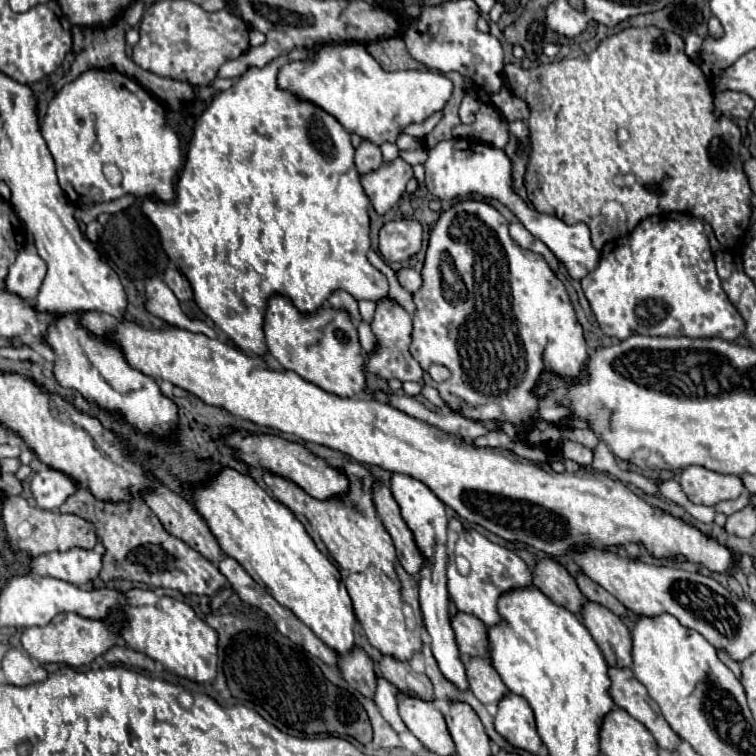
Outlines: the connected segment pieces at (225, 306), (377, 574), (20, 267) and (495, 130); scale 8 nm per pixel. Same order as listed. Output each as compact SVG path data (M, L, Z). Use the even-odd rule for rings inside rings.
M293 48L281 56L277 56L275 60L267 62L263 68L257 66L249 66L239 78L237 82L223 92L217 92L211 106L197 118L195 122L195 130L193 130L193 138L189 142L189 152L187 152L187 162L183 166L183 172L179 176L177 182L177 190L175 190L175 202L173 204L165 204L161 200L153 200L147 198L143 200L143 212L149 216L149 220L157 226L159 234L161 234L161 242L165 252L169 254L169 258L179 266L179 270L187 276L187 280L193 286L195 292L195 302L197 306L203 310L203 314L219 328L223 330L241 350L251 350L259 356L263 356L267 352L265 344L263 344L263 318L265 318L265 304L267 298L275 296L275 294L283 294L289 296L293 300L293 304L301 310L301 312L313 312L317 310L333 290L341 288L345 292L349 292L357 302L359 300L381 300L387 296L389 292L389 282L385 278L385 274L381 274L375 266L371 266L371 262L367 260L367 252L371 248L371 238L369 238L369 220L333 220L333 216L329 214L329 210L325 208L325 200L321 200L321 190L325 188L325 182L329 176L333 174L345 174L351 166L353 166L353 146L349 140L349 132L323 108L315 106L309 100L299 100L291 90L281 90L277 86L277 72L281 66L295 62L295 60L311 60L315 56L313 48Z
M343 462L341 464L341 472L347 476L349 480L349 490L345 494L335 494L327 500L317 500L311 498L303 488L299 488L295 482L277 476L273 472L263 472L263 480L267 484L267 488L271 490L271 494L283 502L287 508L293 510L293 514L299 518L299 522L307 528L309 536L315 540L317 548L329 556L333 560L333 564L337 566L343 584L347 586L347 592L351 596L353 602L353 610L357 620L361 622L369 642L381 652L381 654L389 654L395 656L397 660L411 660L411 654L415 650L421 648L421 624L423 624L423 616L421 616L421 608L419 608L419 586L417 580L411 578L399 564L397 556L395 556L395 546L391 536L387 536L387 530L383 528L381 520L377 518L373 500L371 500L371 484L375 480L375 476L365 470L359 462Z
M25 244L5 278L7 292L23 298L25 302L33 302L43 284L45 270L47 270L47 264L43 264L35 248L33 246L29 248L29 244Z
M483 102L477 118L473 124L459 124L453 128L455 138L469 138L469 140L479 140L485 144L491 144L495 148L505 148L509 142L509 130L507 130L507 120L503 114L489 102Z

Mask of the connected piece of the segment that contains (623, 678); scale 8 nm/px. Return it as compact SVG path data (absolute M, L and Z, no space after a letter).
M609 666L609 680L609 696L613 698L615 706L627 710L635 720L645 724L645 728L661 748L673 750L679 736L671 730L667 720L659 712L659 706L649 698L647 688L633 676L631 668Z

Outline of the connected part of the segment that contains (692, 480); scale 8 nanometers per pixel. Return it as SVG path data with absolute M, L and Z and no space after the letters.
M687 466L679 482L685 494L691 494L691 502L699 506L717 506L719 502L735 500L745 492L745 484L739 476L717 474L703 466Z

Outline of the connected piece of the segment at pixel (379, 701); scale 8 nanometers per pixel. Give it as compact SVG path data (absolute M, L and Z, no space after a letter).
M375 676L375 682L377 682L377 686L375 686L375 694L373 694L373 700L375 700L375 704L379 706L379 710L381 710L381 714L383 714L383 718L397 730L397 732L405 732L407 728L405 728L405 724L403 724L403 720L401 720L401 716L399 716L399 712L397 712L397 700L395 700L395 686L391 684L391 682L387 682L383 676Z

